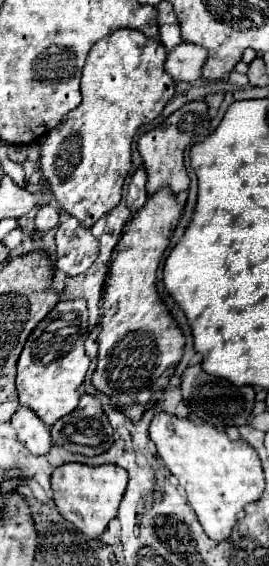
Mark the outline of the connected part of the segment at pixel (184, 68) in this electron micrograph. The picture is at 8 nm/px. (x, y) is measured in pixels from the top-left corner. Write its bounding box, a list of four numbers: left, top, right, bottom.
[164,42,206,82]

